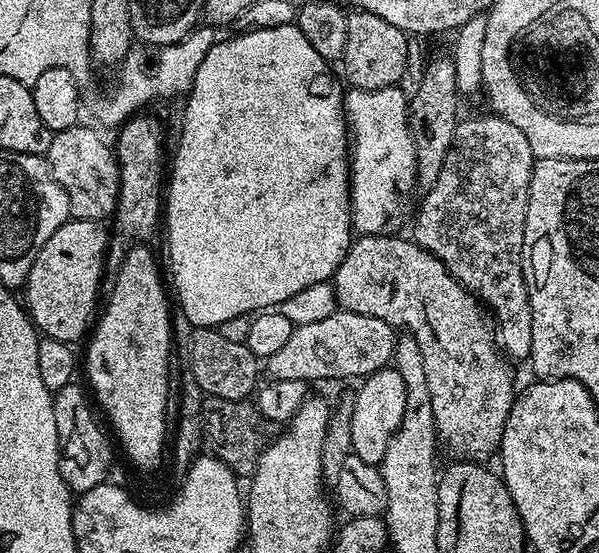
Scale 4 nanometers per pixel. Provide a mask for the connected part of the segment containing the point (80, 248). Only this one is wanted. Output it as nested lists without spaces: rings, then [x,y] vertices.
[[[71,218],[55,231],[45,246],[41,246],[27,275],[25,311],[43,336],[74,345],[75,340],[88,335],[89,325],[97,312],[95,299],[99,296],[103,255],[107,252],[107,232],[103,228],[106,227],[97,220]]]

